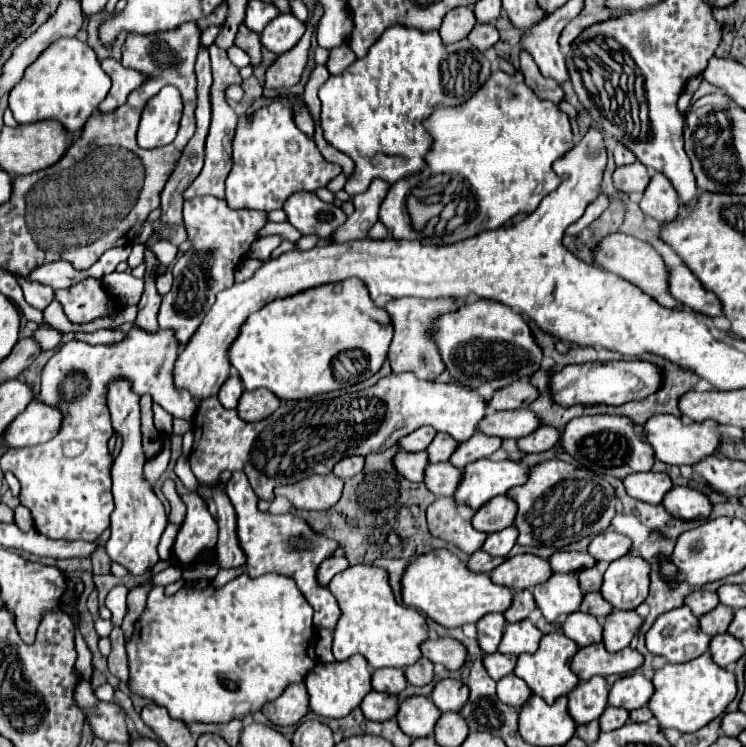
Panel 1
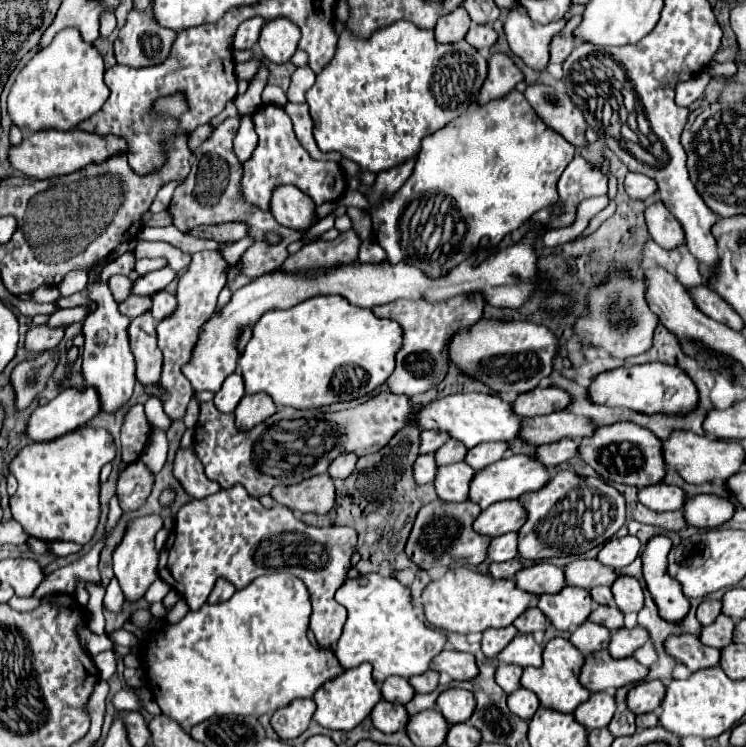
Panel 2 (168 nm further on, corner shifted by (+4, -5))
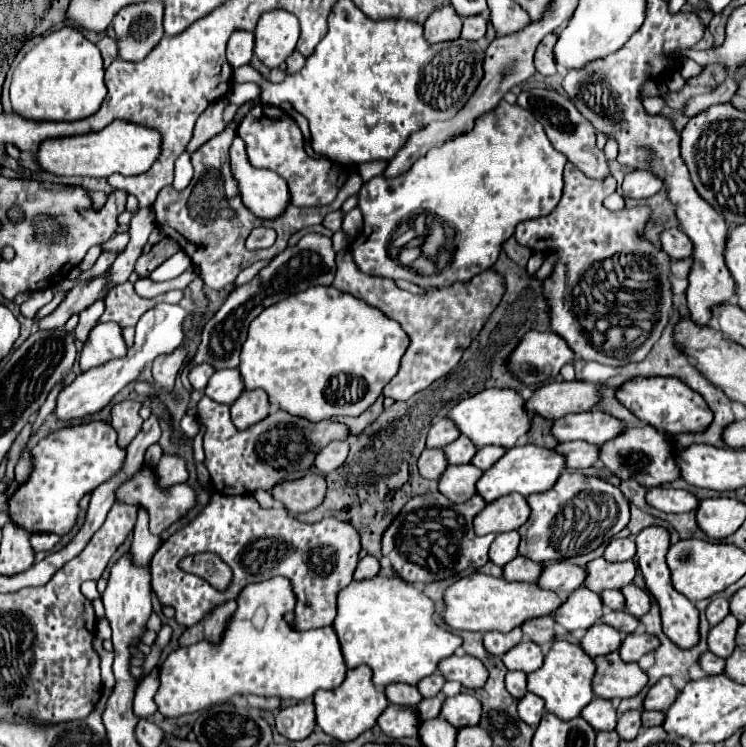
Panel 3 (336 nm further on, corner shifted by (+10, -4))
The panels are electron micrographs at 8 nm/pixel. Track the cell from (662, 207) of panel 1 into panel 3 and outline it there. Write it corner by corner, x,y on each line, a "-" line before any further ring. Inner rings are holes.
679,227
667,229
665,233
659,235
659,239
661,239
661,249
671,259
685,259
685,257
691,257
691,253
693,253
693,243

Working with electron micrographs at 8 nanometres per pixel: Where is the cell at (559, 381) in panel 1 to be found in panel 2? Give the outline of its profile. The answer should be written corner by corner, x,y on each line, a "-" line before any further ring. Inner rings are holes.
641,364
641,366
629,366
629,368
617,368
611,372
599,374
591,386
589,396
595,404
603,406
621,406
631,408
641,414
679,414
685,416
697,408
699,392
693,384
693,380
679,368
669,364

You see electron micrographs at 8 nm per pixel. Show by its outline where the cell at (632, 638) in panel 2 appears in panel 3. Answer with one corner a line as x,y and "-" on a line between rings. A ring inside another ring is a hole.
635,633
635,635
627,635
619,647
619,655
623,661
631,663
637,661
641,655
653,651
659,645
655,635
649,633

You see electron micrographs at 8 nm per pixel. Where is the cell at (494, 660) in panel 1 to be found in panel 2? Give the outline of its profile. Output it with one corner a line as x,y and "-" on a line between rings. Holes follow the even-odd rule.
501,664
499,666
499,672
495,674
495,680
497,680
497,684
507,692
507,694
511,694
511,692
515,692
515,690
519,690
521,688
521,672
523,672
523,668
521,666
511,666
511,664

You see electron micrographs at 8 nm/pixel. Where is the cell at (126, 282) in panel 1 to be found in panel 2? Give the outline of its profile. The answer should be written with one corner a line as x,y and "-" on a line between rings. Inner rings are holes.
165,266
161,270
155,270
155,272
149,272
149,274
141,276
133,284
133,294
137,294
137,296
153,296
153,294
161,292
175,276
177,276
177,272
171,270
169,266

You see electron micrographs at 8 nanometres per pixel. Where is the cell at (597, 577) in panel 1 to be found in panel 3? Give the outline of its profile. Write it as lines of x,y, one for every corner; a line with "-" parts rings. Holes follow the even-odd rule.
613,589
613,591
603,591
603,593
601,593
601,599
603,599
605,609
623,609
623,603
625,603
621,591
617,591
617,589

